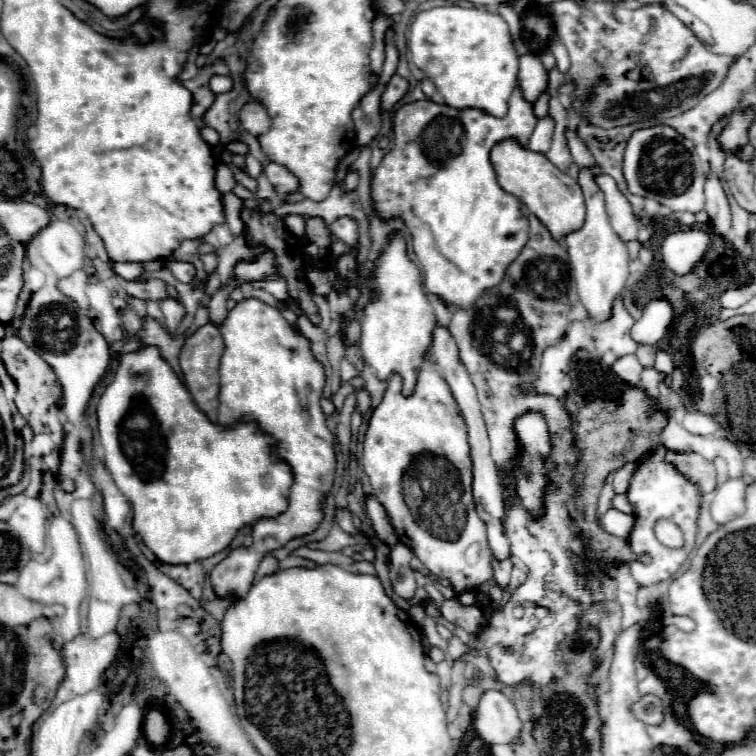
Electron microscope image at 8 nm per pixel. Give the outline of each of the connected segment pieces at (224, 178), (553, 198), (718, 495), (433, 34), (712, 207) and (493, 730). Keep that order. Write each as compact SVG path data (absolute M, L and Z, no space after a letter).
M220 163L220 165L216 167L215 183L218 191L220 191L222 195L226 195L226 193L232 191L232 187L236 185L236 181L234 181L234 175L232 175L232 171L230 171L228 165Z
M504 139L490 151L490 161L496 171L498 183L510 195L516 195L556 237L562 239L566 233L580 229L584 223L584 197L574 177L562 173L550 163L544 153L536 153L518 143L518 139Z
M730 479L716 487L714 501L710 505L712 517L716 523L728 523L734 513L742 511L742 499L748 483L744 479Z
M458 5L420 11L410 27L408 47L414 63L436 83L434 100L454 109L482 109L494 117L508 113L508 99L516 87L518 53L508 23L498 13Z
M708 173L706 175L704 193L706 193L706 207L704 209L710 215L710 223L712 223L716 233L726 237L726 233L730 231L732 215L730 215L730 205L728 205L726 193L724 193L722 183L720 183L716 173Z
M486 691L476 707L474 729L488 743L520 743L522 723L516 707L500 691Z

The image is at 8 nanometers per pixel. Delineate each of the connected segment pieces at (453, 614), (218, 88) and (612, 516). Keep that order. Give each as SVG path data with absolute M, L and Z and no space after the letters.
M458 597L444 601L440 607L440 613L444 615L446 621L462 627L470 635L480 635L480 631L484 629L484 623L486 623L484 613L478 605L462 605L458 601Z
M216 75L212 77L210 81L210 89L218 95L218 93L226 93L232 89L232 79L230 77L224 77L224 75Z
M608 509L606 515L600 519L600 525L610 535L616 535L620 539L628 539L628 533L630 533L634 521L636 521L636 517L632 513L622 513L622 511Z

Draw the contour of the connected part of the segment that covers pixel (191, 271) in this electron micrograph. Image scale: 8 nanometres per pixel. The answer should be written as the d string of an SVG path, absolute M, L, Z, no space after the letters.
M166 259L164 261L164 267L172 271L172 275L182 281L182 283L190 283L194 277L196 277L196 269L192 263L182 263L182 261L172 261L172 259Z

